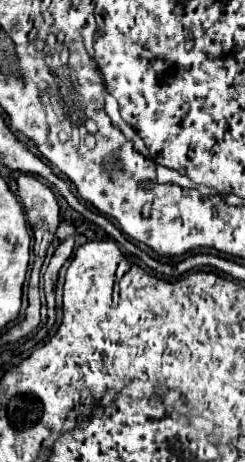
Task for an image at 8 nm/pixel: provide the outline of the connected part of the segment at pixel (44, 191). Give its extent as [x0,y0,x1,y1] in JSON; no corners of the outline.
[17,174,59,224]

